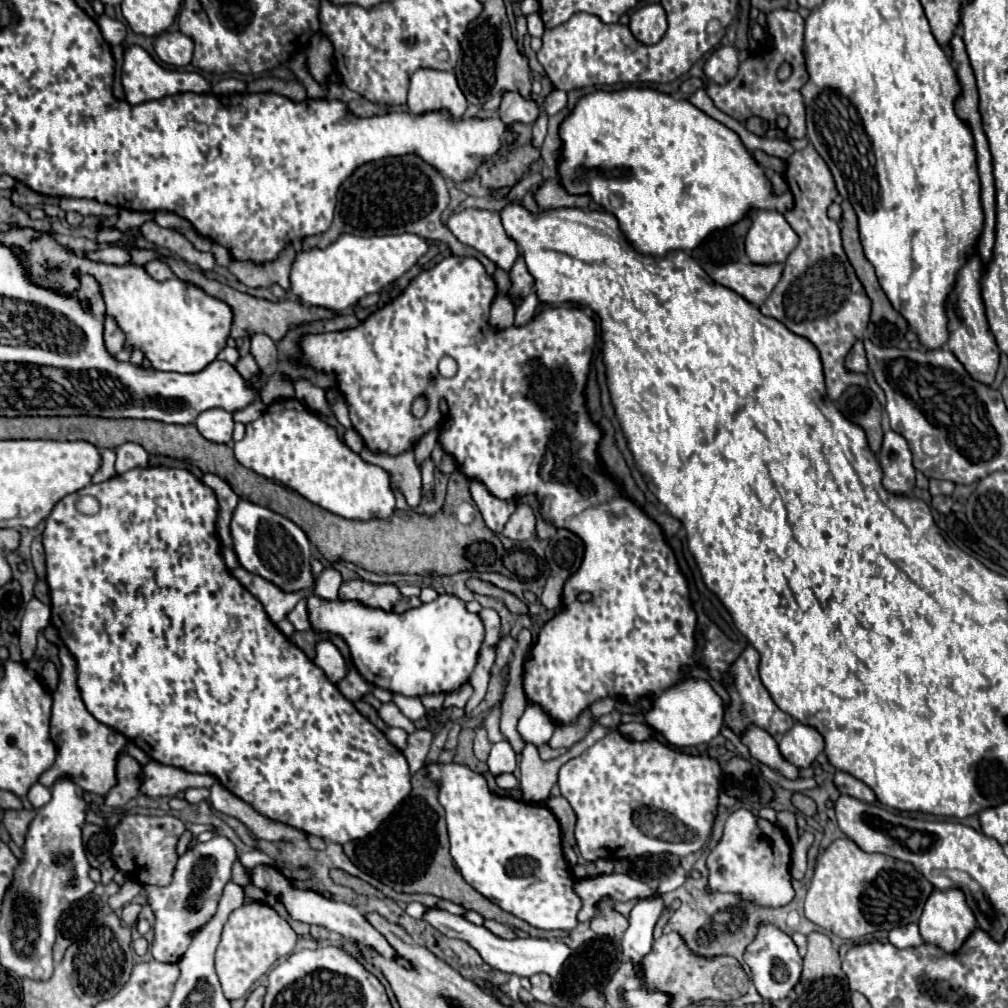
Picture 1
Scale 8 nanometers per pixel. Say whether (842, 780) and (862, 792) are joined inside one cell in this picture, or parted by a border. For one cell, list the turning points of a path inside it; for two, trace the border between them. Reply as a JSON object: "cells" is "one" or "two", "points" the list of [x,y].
{"cells":"one","points":[[851,784]]}

